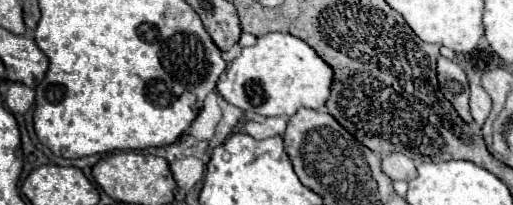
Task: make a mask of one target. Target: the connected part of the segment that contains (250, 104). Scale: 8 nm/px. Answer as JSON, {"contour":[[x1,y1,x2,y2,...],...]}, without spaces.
{"contour":[[268,33,258,37,252,47,242,49,242,53,230,63,224,77,218,81,216,91,242,111,254,111,264,117,290,117,300,107,324,107,326,99,330,97,332,75,330,65,326,65,302,39,288,33]]}

